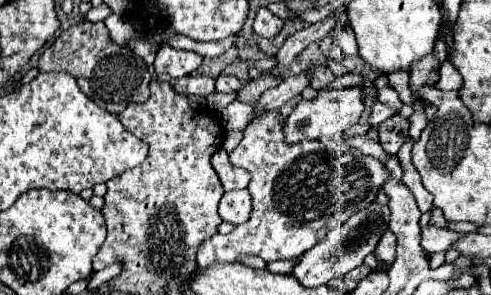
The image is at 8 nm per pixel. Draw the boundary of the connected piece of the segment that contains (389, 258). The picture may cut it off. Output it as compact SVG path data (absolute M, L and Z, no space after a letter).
M386 230L386 234L382 234L382 238L380 238L378 246L376 246L376 256L386 262L386 268L390 268L390 264L394 262L394 256L396 256L396 238L394 238L392 230Z

